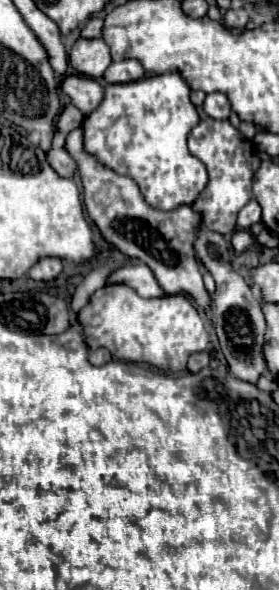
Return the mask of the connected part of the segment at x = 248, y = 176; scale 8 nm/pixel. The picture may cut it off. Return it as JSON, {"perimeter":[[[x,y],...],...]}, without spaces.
{"perimeter":[[[204,117],[198,127],[192,129],[188,137],[190,153],[196,155],[206,167],[210,181],[200,197],[194,201],[192,209],[202,215],[202,221],[208,229],[216,233],[228,235],[236,229],[238,211],[252,199],[252,177],[260,165],[254,143],[236,131],[230,121],[216,121],[212,117]]]}

